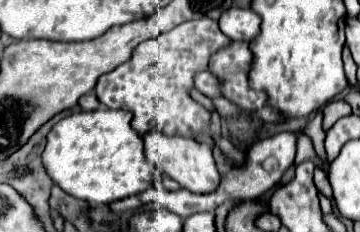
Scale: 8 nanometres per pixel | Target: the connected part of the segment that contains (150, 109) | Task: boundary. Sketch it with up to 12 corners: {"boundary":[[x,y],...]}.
{"boundary":[[188,20],[98,78],[140,135],[194,138],[210,112],[188,94],[230,40]]}

